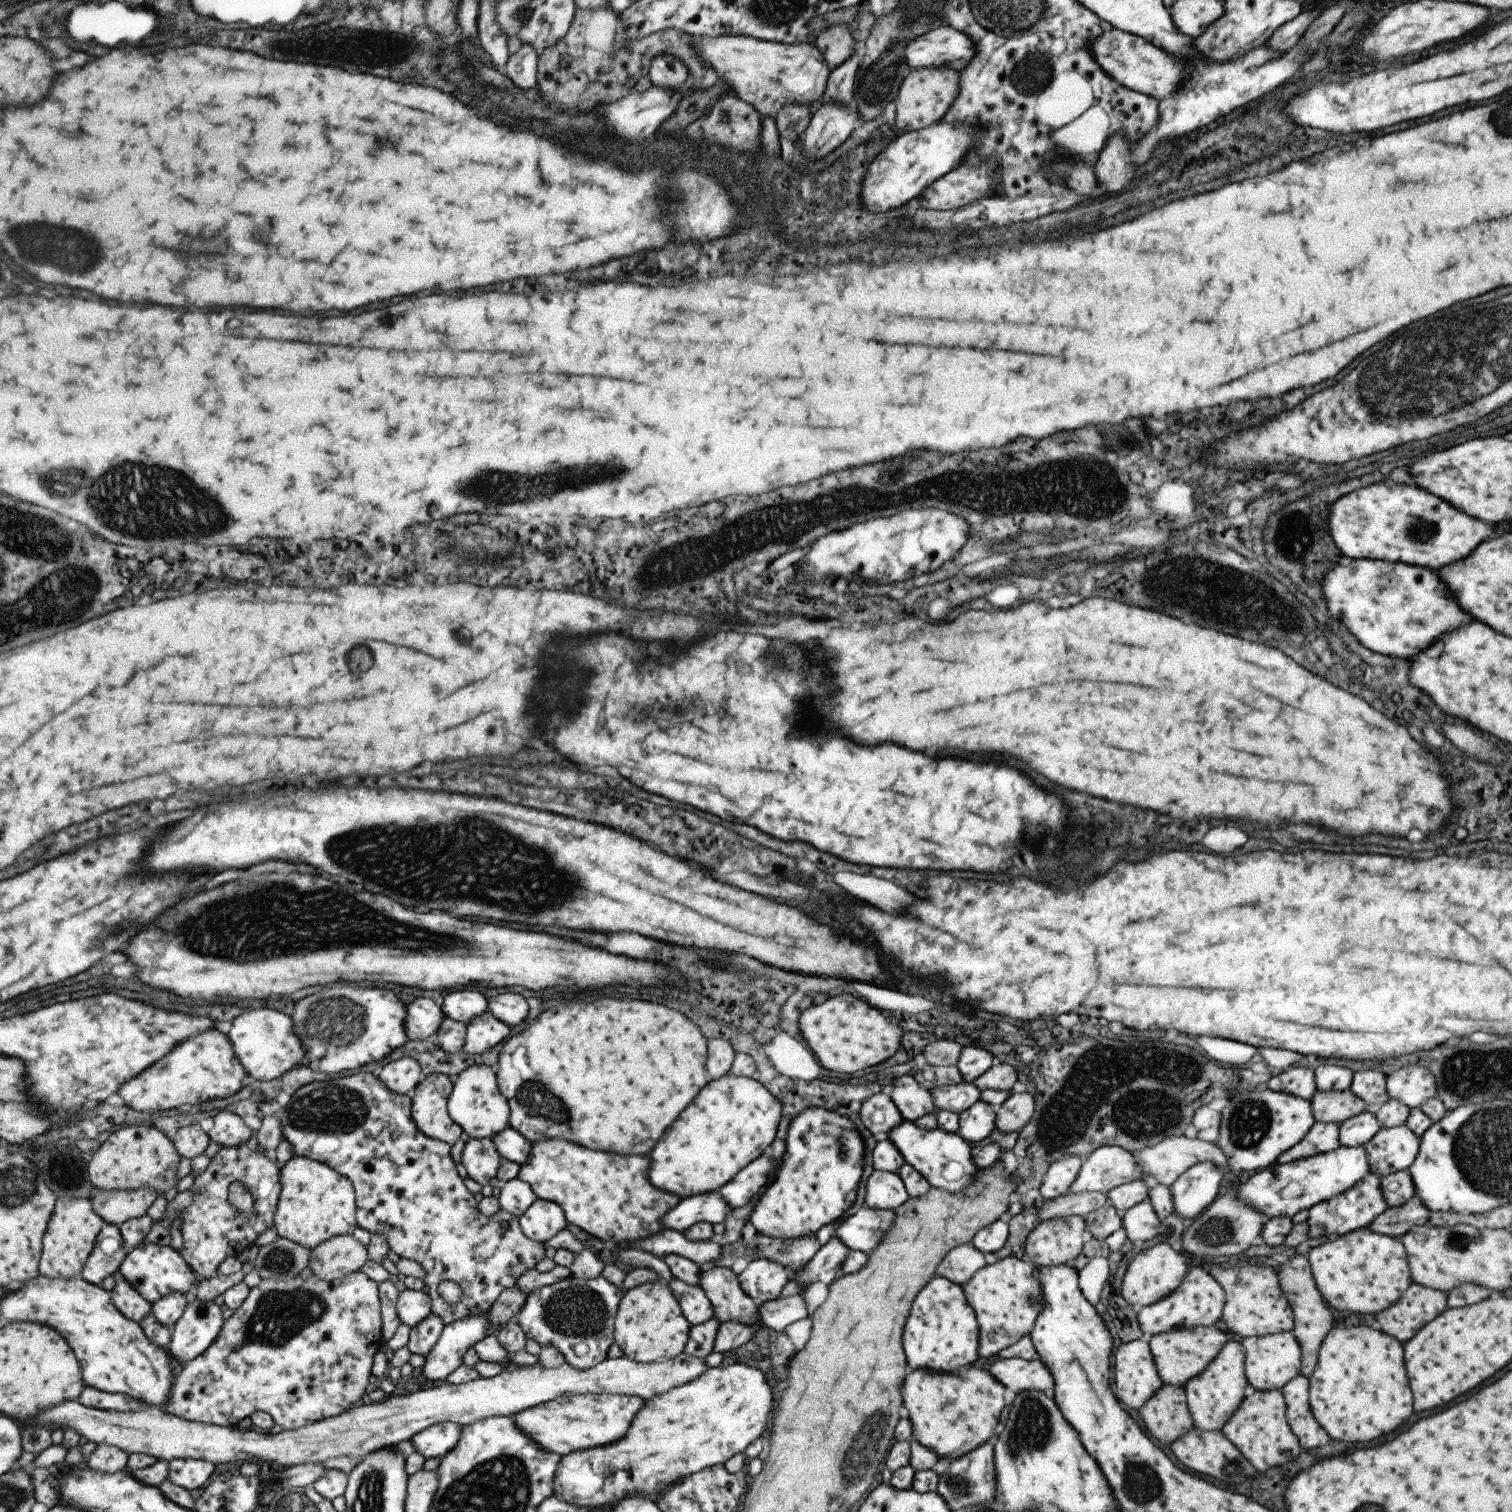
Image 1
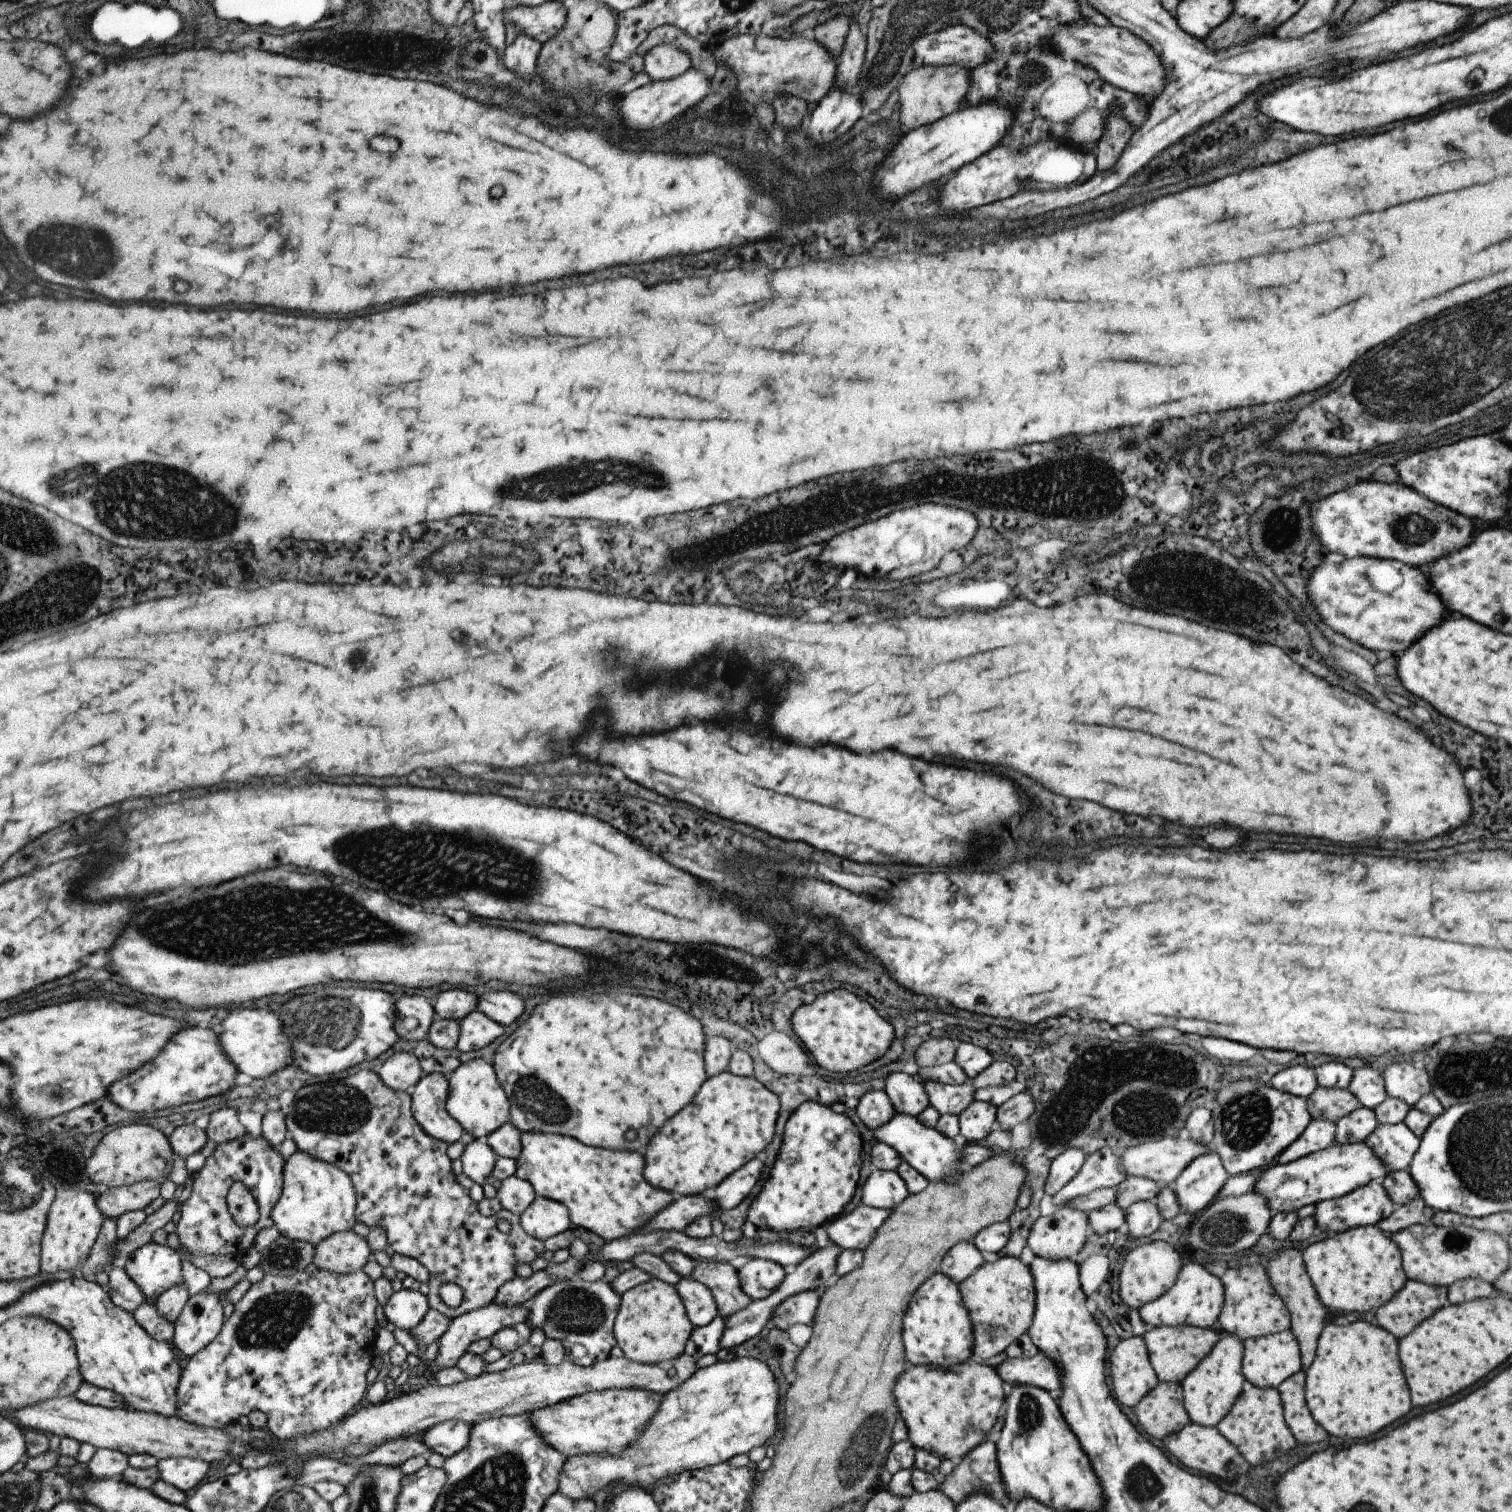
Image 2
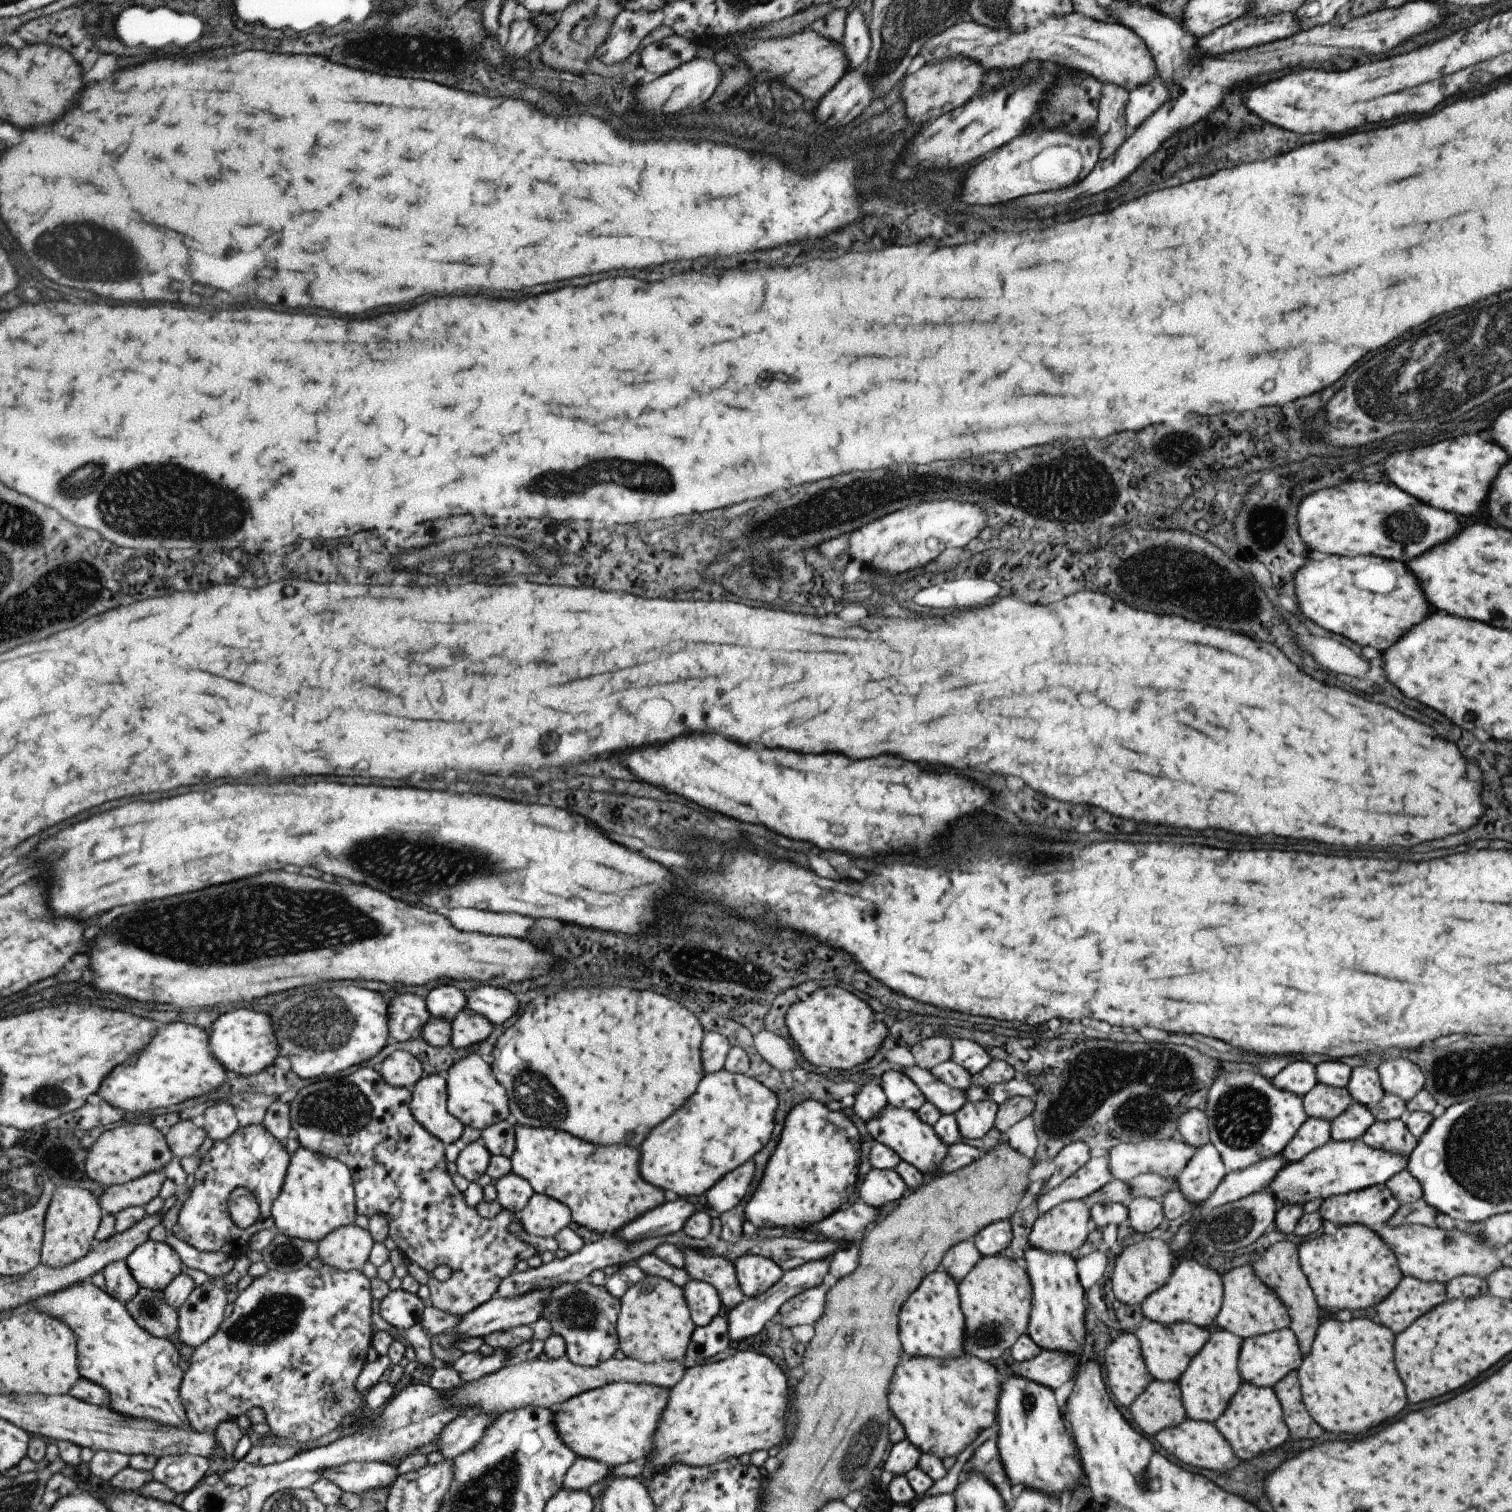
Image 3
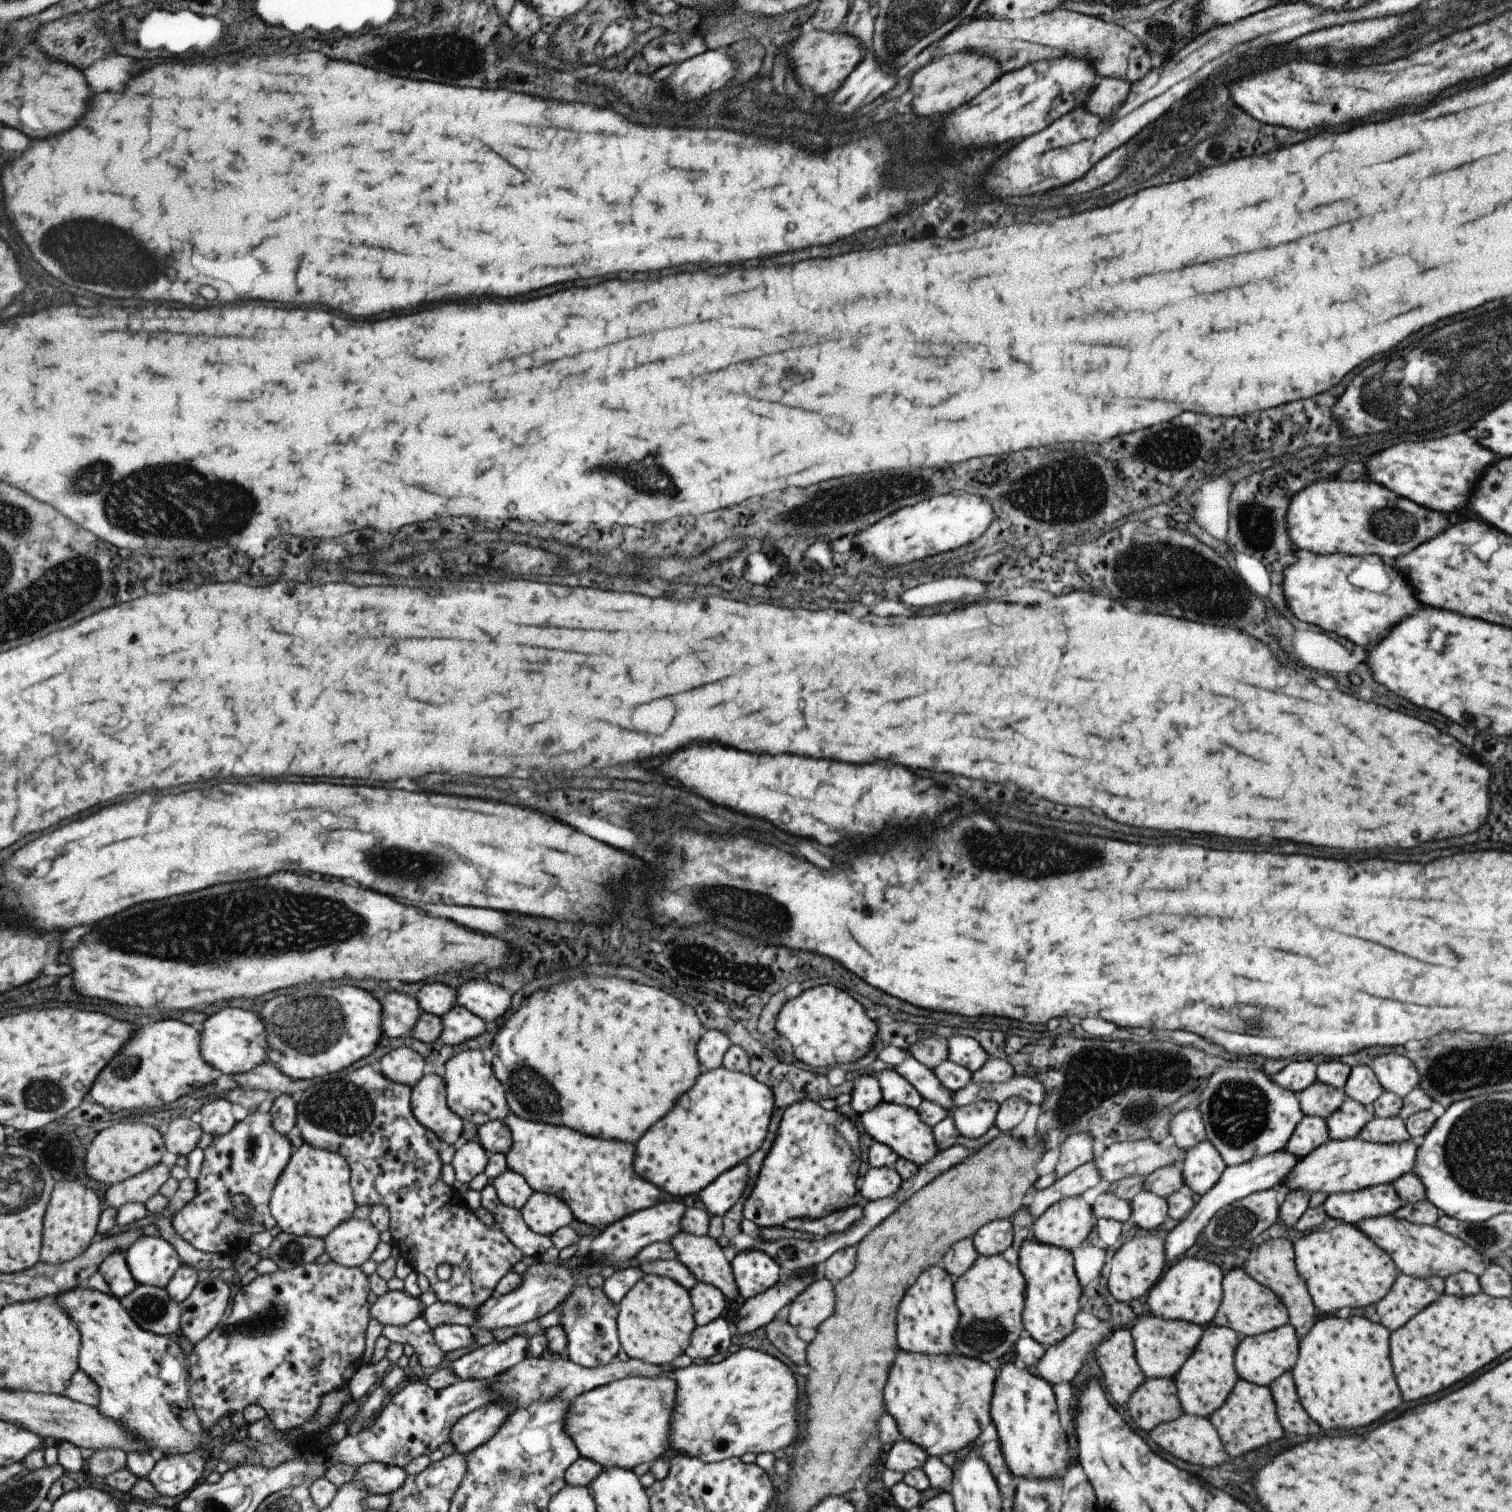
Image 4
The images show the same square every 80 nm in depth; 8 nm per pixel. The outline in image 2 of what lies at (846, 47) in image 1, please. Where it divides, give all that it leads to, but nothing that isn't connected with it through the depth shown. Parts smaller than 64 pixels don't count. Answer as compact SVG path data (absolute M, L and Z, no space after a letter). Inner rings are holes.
M845 15L829 18L813 28L811 37L817 44L823 44L833 58L838 59L850 23L851 19Z

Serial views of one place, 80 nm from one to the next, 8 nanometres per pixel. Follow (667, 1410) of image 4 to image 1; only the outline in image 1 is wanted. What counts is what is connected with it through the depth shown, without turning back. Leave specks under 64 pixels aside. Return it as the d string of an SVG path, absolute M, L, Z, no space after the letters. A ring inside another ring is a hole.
M593 1393L553 1399L511 1415L514 1425L543 1450L563 1456L570 1452L614 1443L626 1434L630 1420L645 1401L633 1395Z

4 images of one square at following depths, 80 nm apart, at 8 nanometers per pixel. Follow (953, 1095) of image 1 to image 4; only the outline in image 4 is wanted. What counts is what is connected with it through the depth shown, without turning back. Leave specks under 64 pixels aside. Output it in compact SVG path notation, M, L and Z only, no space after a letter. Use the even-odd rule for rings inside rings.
M905 1051L905 1059L897 1066L893 1066L893 1071L897 1072L901 1078L905 1078L921 1099L933 1102L936 1106L945 1108L945 1111L955 1109L951 1092L944 1088L938 1081L932 1070L928 1070Z

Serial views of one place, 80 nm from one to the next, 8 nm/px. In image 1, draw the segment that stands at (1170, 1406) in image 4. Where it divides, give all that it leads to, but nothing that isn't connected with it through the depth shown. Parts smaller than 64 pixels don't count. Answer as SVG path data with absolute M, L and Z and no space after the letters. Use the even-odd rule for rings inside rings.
M1162 1384L1138 1413L1152 1438L1166 1445L1193 1428L1182 1387Z

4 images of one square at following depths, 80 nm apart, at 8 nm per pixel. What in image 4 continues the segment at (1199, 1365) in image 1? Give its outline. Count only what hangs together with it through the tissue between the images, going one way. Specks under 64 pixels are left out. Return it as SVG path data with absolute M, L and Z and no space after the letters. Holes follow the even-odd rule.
M1141 1316L1128 1328L1133 1340L1133 1356L1145 1378L1169 1378L1177 1373L1181 1364L1197 1346L1203 1329L1195 1324L1179 1320L1163 1320L1157 1316Z

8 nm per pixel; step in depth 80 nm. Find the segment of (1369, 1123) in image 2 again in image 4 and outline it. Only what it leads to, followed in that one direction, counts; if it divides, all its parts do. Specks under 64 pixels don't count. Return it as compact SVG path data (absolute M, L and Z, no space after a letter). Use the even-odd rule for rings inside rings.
M1347 1098L1335 1112L1331 1112L1325 1118L1328 1137L1330 1139L1357 1137L1359 1130L1371 1120L1372 1116L1361 1104Z

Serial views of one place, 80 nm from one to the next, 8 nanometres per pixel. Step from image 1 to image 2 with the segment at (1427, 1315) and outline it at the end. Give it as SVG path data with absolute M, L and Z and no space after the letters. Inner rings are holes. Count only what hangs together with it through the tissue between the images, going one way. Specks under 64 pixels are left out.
M1407 1279L1403 1288L1375 1310L1375 1320L1383 1330L1402 1339L1422 1320L1450 1302L1446 1288Z

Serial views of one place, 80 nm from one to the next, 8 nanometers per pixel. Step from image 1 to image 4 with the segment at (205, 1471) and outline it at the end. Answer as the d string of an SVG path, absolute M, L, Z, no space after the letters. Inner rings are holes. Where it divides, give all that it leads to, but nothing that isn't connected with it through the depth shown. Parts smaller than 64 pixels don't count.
M206 1455L164 1456L148 1477L163 1497L183 1496L191 1493L199 1484L205 1470Z

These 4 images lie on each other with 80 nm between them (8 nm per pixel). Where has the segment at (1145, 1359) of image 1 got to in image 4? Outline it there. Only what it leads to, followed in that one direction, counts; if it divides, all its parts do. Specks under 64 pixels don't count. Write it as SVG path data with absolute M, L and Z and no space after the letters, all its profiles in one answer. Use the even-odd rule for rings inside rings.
M1128 1328L1113 1330L1094 1350L1094 1358L1103 1376L1103 1389L1115 1406L1126 1405L1131 1392L1143 1382Z

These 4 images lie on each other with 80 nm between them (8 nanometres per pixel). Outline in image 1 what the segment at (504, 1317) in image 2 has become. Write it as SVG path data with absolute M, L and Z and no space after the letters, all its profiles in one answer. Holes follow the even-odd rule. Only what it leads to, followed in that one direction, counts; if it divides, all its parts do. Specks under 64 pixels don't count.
M486 1314L465 1317L444 1325L441 1334L437 1337L431 1350L424 1355L421 1376L431 1382L435 1382L435 1380L446 1380L455 1369L458 1369L462 1365L462 1354L467 1348L472 1347L483 1337L495 1334L495 1330L497 1329L490 1328Z

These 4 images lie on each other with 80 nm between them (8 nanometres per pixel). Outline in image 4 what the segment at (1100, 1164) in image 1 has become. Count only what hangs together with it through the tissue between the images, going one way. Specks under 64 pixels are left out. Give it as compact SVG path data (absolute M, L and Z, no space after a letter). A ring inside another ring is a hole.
M1093 1159L1078 1168L1075 1168L1069 1174L1057 1178L1053 1184L1046 1188L1036 1190L1033 1194L1031 1203L1025 1206L1025 1212L1031 1214L1031 1218L1037 1219L1043 1212L1047 1211L1055 1202L1062 1199L1080 1196L1088 1188L1093 1188L1101 1178L1095 1170Z

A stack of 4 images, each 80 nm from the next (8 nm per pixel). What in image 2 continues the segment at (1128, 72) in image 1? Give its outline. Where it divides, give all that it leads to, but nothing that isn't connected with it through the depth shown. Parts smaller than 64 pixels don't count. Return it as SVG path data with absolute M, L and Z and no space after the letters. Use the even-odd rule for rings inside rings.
M1077 20L1061 26L1057 32L1049 32L1049 48L1063 60L1079 62L1093 68L1099 78L1109 85L1132 92L1139 97L1154 99L1166 85L1166 74L1157 53L1146 42L1129 30L1108 24L1096 26L1087 20Z

